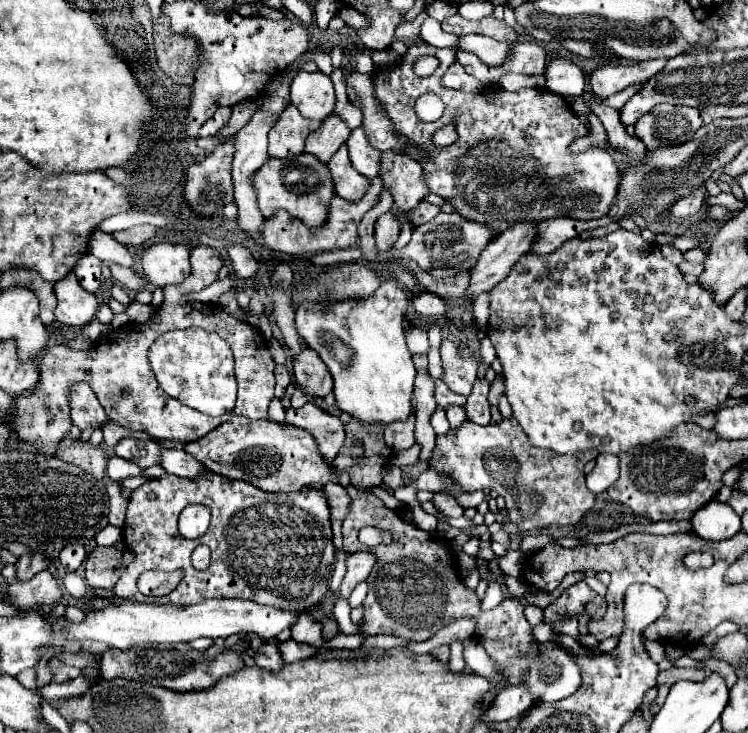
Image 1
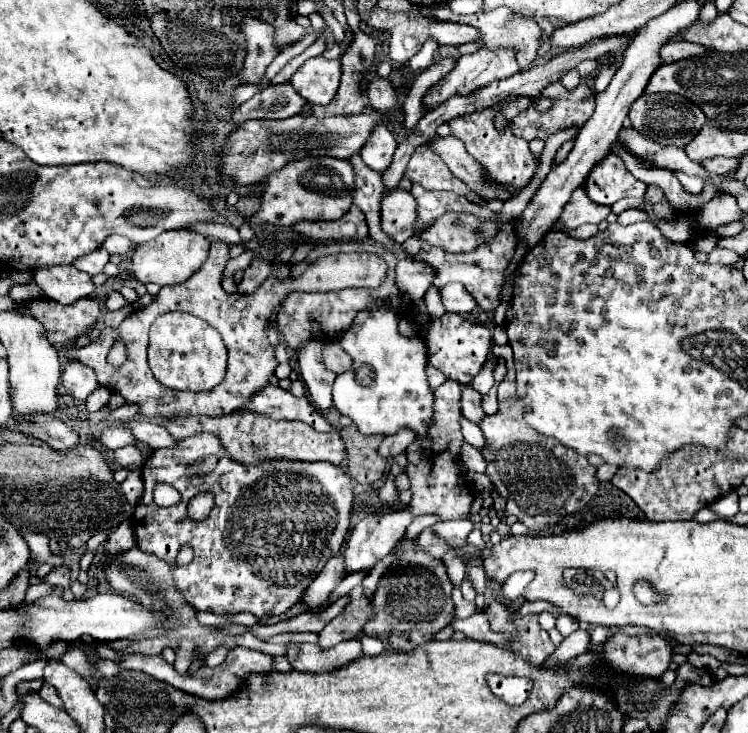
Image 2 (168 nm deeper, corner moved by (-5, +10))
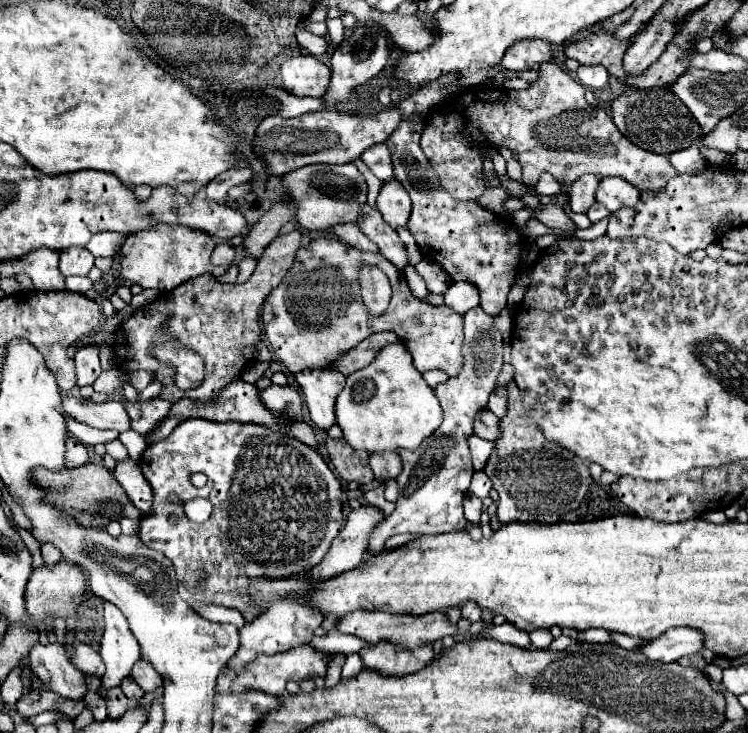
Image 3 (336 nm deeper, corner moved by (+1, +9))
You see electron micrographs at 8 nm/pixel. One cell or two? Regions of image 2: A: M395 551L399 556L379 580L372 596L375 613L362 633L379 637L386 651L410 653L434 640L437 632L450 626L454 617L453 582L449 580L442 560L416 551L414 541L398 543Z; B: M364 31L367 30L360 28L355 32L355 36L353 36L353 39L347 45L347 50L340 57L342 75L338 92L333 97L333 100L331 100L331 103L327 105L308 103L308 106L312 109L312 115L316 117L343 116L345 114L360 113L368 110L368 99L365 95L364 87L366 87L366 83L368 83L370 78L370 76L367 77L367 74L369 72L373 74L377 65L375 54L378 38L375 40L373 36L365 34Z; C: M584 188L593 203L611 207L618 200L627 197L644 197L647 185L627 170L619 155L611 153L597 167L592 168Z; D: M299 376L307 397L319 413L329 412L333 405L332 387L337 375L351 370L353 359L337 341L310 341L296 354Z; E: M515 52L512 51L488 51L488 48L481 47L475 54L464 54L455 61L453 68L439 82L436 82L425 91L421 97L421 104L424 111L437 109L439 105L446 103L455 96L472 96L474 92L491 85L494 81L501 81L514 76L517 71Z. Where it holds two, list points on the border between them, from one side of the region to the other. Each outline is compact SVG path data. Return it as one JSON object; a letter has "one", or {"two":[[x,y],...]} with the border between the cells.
{"A":"one","B":"one","C":"one","D":{"two":[[324,343],[321,351],[322,363],[338,374]]},"E":"one"}

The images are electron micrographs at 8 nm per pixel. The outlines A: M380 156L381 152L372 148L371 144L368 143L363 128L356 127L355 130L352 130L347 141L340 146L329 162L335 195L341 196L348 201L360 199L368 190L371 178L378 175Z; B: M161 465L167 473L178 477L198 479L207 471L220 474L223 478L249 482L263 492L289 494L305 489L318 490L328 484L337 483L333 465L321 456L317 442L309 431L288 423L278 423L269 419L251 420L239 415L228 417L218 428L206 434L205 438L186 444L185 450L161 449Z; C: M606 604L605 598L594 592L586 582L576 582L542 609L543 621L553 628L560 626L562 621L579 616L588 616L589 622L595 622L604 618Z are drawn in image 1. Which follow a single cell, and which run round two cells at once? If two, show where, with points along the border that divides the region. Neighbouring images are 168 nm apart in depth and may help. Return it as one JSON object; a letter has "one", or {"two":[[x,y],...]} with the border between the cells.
{"A":{"two":[[345,142],[351,165],[366,178],[370,179]]},"B":{"two":[[184,450],[195,457],[207,470]]},"C":"one"}

